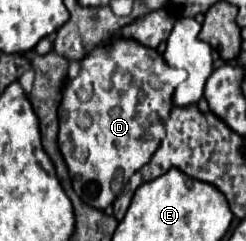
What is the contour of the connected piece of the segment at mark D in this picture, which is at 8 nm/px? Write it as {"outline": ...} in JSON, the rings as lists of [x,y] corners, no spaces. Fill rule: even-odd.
{"outline":[[[133,40],[105,42],[81,60],[79,74],[69,78],[63,86],[63,100],[59,106],[59,148],[67,162],[73,188],[85,204],[97,210],[109,208],[133,172],[151,160],[163,138],[165,118],[173,108],[173,90],[183,78],[187,78],[185,70],[167,66],[157,50],[149,50]]]}

